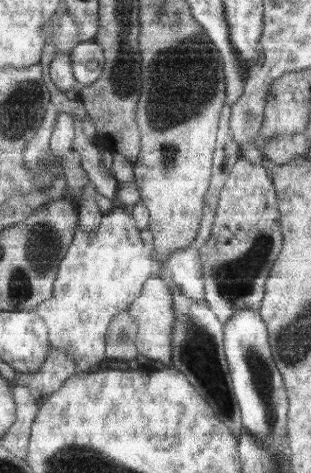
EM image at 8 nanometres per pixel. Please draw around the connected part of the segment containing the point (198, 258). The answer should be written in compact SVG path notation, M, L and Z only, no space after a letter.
M195 246L180 248L173 251L168 258L171 276L193 298L205 300L206 282L204 277L204 262L202 252Z

